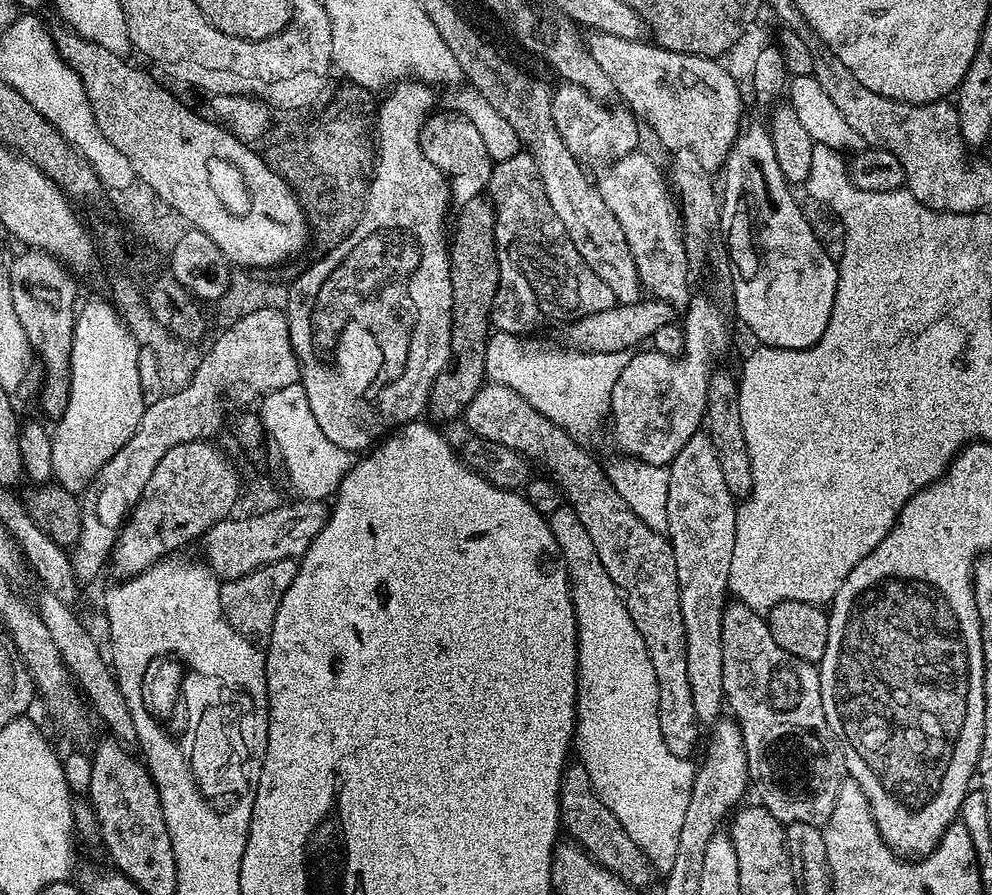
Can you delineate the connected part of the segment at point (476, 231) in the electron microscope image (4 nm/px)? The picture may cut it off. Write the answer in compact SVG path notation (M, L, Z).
M481 194L460 206L456 213L456 229L453 232L451 229L448 246L452 287L452 359L450 370L440 372L428 391L426 412L433 416L433 421L452 420L455 416L457 419L485 383L492 299L500 281L500 263L496 257L496 211L491 200Z

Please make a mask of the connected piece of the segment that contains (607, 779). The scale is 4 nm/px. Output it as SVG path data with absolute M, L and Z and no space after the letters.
M561 506L550 518L552 533L564 552L568 563L568 578L572 582L572 605L576 611L576 727L575 739L580 740L580 756L584 768L590 774L592 789L611 810L614 818L622 822L626 834L630 834L657 869L668 870L678 850L679 832L683 815L690 802L694 768L682 757L670 754L657 727L657 679L647 644L631 620L628 608L620 598L616 584L602 566L586 526L576 513Z

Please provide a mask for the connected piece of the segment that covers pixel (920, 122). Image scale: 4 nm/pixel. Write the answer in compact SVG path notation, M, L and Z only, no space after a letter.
M849 67L844 72L848 72L848 80L852 80L852 84L844 84L840 92L836 92L836 88L828 88L828 84L820 85L865 145L898 152L896 158L903 166L906 190L928 209L944 213L972 213L970 208L956 208L956 184L964 180L964 172L972 172L972 168L976 168L976 158L966 158L968 146L961 136L955 105L945 99L910 104L886 98L858 82Z

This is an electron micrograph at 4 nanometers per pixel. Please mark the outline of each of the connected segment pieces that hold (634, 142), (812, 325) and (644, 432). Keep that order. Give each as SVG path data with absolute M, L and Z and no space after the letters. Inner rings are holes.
M564 82L560 86L551 93L552 120L564 145L583 165L596 164L599 160L620 159L639 149L642 126L627 105L617 104L614 108L608 108L609 105L595 101L578 85Z
M767 123L741 127L734 146L724 160L720 220L728 242L732 300L740 320L769 348L809 348L822 338L830 322L840 269L834 256L824 249L810 221L792 197L793 189L774 158L774 142Z
M693 295L683 316L685 348L682 355L679 358L671 358L663 356L653 348L647 349L648 352L633 353L622 372L618 374L614 389L611 390L609 415L611 420L614 420L614 436L619 446L625 451L625 455L646 461L650 465L667 467L693 434L703 427L708 410L709 378L714 371L712 364L725 354L730 342L726 316L712 299Z

